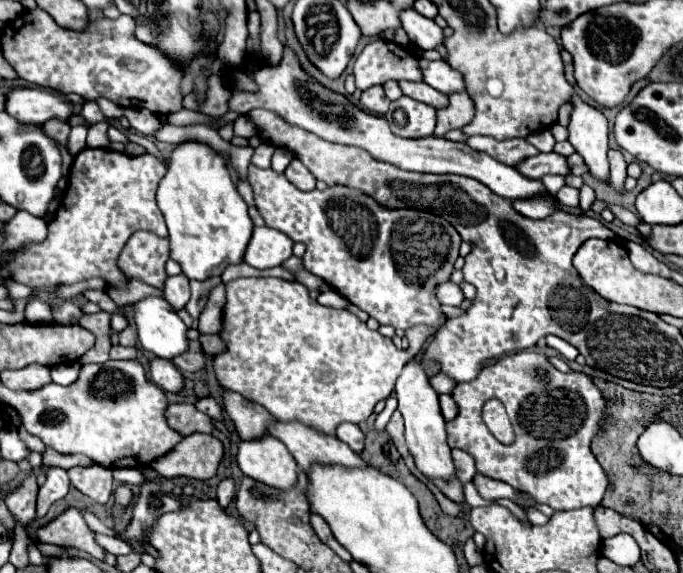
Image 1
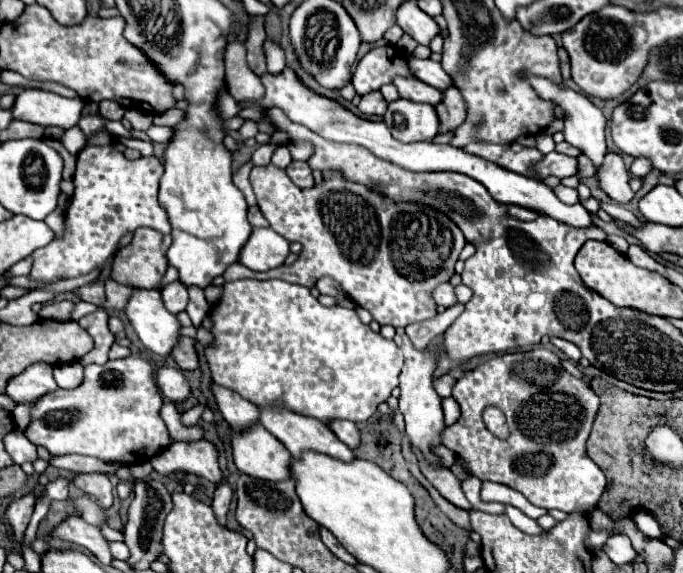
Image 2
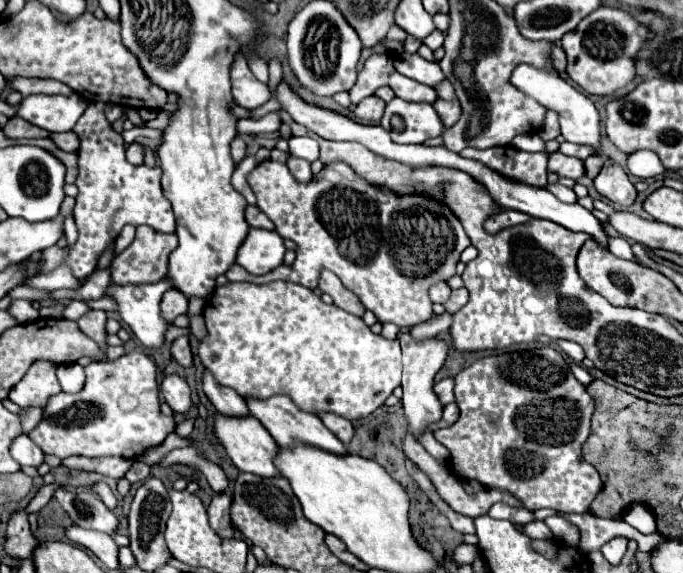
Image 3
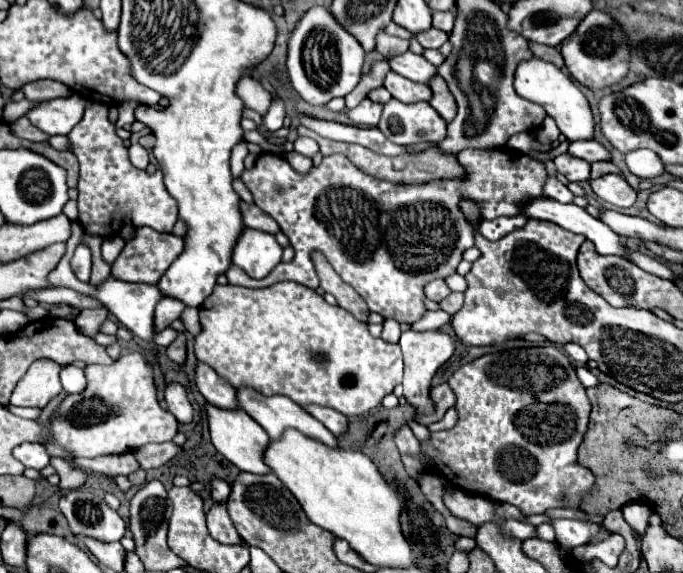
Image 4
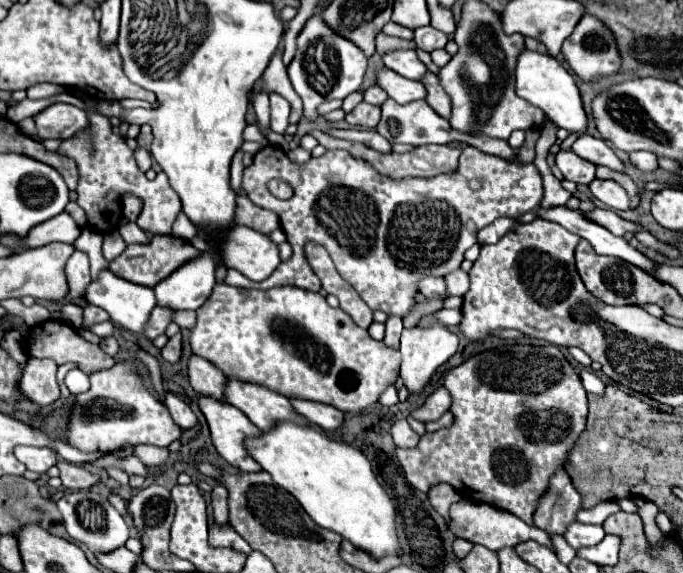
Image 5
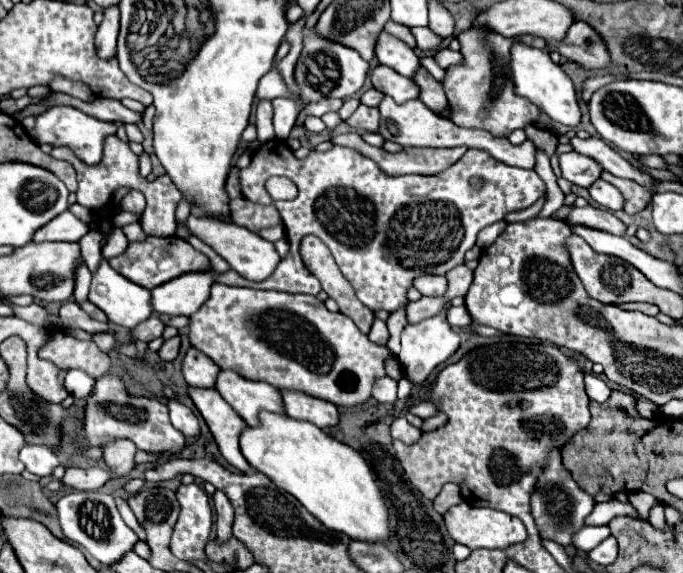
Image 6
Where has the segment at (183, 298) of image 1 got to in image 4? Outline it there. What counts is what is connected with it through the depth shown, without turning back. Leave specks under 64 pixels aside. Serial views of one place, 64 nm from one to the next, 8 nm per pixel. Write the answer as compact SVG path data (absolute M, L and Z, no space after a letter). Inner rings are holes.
M162 298L160 304L156 306L156 312L154 312L156 332L162 332L164 328L168 328L168 326L180 316L180 312L182 312L184 308L186 308L186 306L180 304L180 302L174 300L174 298Z

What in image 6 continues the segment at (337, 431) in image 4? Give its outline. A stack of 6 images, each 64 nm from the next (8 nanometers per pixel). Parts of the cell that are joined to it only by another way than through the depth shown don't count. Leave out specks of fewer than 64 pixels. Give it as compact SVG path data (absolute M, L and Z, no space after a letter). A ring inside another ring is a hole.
M280 390L280 394L284 394L284 408L290 418L308 420L318 428L330 428L338 422L338 408L328 400L306 396L298 390Z

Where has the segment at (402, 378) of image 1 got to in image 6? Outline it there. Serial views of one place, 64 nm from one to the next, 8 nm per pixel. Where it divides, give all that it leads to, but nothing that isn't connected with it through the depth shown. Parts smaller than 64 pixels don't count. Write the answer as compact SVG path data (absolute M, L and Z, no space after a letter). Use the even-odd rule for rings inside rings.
M450 302L444 304L444 308L432 316L432 318L426 318L418 324L408 324L404 330L402 330L402 352L398 354L398 360L400 364L404 366L408 378L412 384L420 384L428 378L428 374L442 362L446 362L446 358L450 354L456 352L458 344L460 344L460 338L458 334L450 328L448 320L446 320L446 312L450 308Z

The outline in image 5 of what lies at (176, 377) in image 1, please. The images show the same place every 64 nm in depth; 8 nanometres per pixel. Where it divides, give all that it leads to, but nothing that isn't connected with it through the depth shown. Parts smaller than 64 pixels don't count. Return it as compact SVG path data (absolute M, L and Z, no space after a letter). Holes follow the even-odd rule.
M166 394L164 404L166 404L166 408L170 410L172 420L174 420L182 430L188 430L188 428L194 428L194 426L196 426L196 416L194 416L194 412L192 412L190 406L188 406L186 402L182 402L178 396Z

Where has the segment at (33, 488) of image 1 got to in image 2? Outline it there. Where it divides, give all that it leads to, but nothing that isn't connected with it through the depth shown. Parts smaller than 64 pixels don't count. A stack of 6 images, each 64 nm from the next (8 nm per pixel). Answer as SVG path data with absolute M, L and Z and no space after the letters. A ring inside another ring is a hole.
M28 494L28 496L16 500L16 502L10 504L8 510L6 510L6 516L8 516L10 526L12 526L14 540L16 540L18 544L24 542L24 532L26 532L26 526L28 526L28 522L30 522L32 510L34 510L34 494Z

